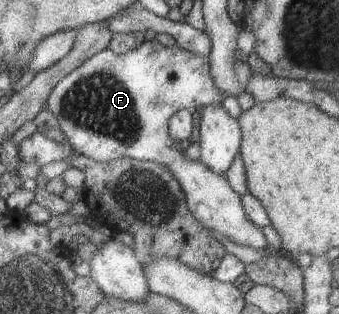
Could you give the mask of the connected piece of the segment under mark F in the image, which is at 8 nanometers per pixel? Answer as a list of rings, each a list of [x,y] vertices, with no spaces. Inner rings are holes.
[[[145,40],[141,47],[117,54],[111,48],[104,49],[87,59],[81,67],[66,75],[48,97],[48,110],[57,117],[61,131],[68,144],[77,154],[101,163],[111,163],[115,159],[127,157],[137,161],[155,162],[165,165],[177,179],[185,192],[186,202],[191,213],[197,217],[206,229],[217,231],[237,245],[253,249],[269,248],[267,239],[260,227],[257,227],[245,213],[242,199],[229,185],[223,173],[215,173],[205,167],[200,160],[190,159],[184,151],[174,147],[175,139],[169,137],[169,119],[182,109],[194,109],[199,106],[219,105],[226,96],[221,95],[213,83],[210,72],[210,58],[195,55],[179,45],[165,47],[158,40]]]

